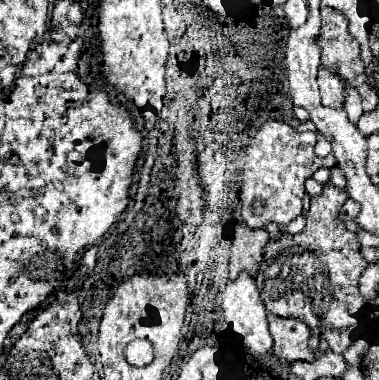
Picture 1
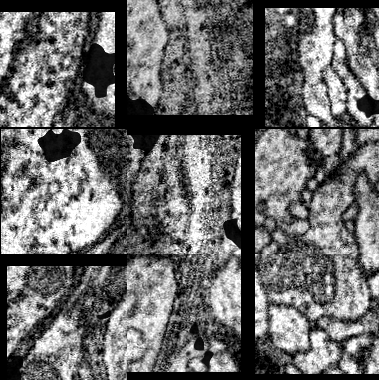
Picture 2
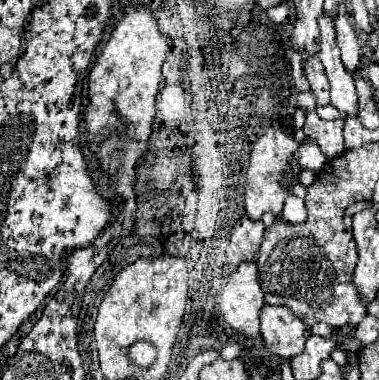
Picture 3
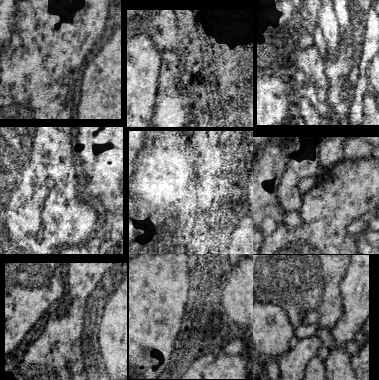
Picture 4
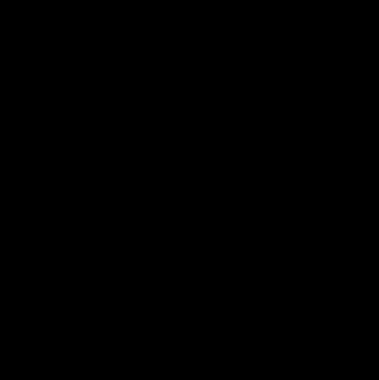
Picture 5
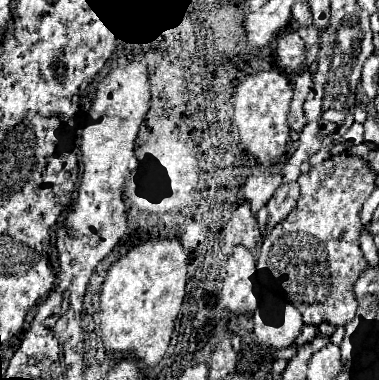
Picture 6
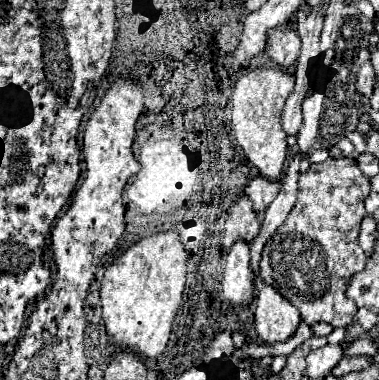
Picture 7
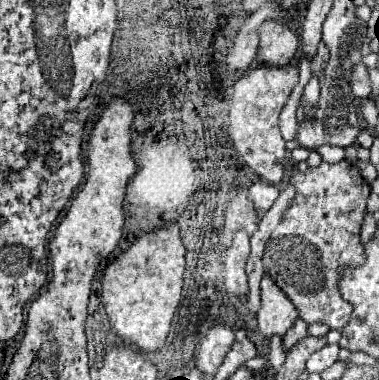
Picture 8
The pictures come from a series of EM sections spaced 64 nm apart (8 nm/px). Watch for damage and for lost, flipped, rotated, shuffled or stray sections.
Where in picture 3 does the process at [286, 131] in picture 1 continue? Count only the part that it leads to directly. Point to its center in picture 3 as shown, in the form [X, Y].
[267, 187]

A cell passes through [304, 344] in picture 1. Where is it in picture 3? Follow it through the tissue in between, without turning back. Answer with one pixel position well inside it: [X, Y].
[284, 334]

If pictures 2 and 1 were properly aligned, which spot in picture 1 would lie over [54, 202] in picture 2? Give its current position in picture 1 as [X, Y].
[54, 200]

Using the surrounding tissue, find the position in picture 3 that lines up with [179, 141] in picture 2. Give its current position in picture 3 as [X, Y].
[191, 133]

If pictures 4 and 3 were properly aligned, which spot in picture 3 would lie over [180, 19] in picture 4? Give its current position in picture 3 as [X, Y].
[180, 9]

